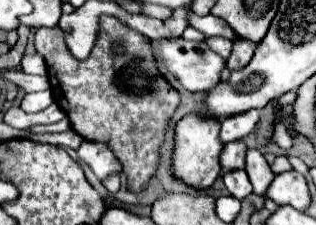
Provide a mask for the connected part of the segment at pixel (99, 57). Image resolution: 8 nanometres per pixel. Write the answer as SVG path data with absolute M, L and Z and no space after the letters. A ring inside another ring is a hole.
M102 17L94 51L86 61L72 57L60 27L40 27L34 43L46 59L54 101L68 115L70 127L86 141L108 143L122 163L128 191L140 193L158 169L164 133L180 103L180 93L156 69L152 41L114 17ZM116 41L120 43L118 55L112 53Z

